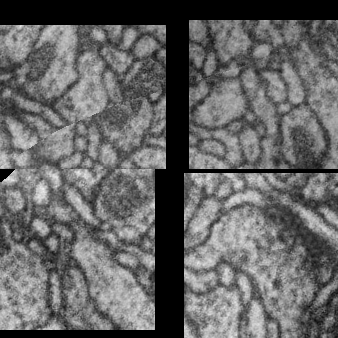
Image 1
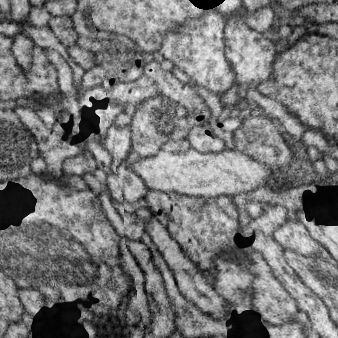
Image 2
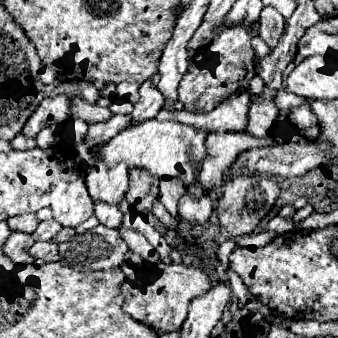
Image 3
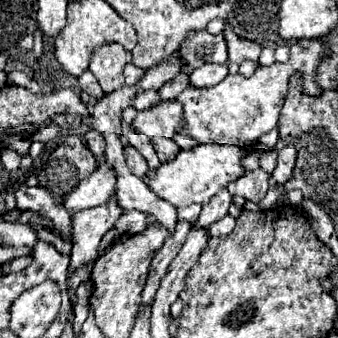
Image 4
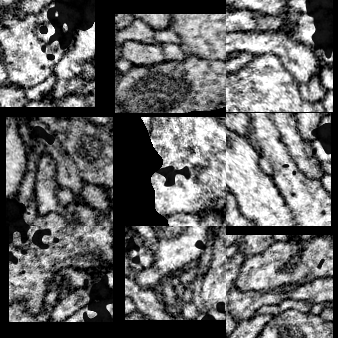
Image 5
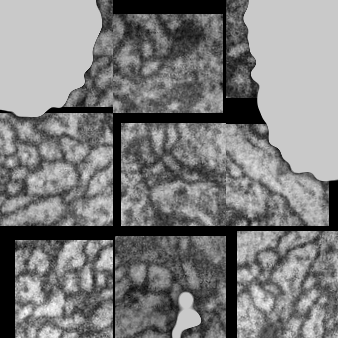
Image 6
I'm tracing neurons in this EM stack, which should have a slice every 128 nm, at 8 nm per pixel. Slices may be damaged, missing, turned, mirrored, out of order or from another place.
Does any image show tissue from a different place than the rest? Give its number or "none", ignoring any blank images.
none

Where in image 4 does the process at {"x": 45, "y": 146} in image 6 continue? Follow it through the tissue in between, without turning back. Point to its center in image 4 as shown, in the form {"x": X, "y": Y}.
{"x": 132, "y": 74}

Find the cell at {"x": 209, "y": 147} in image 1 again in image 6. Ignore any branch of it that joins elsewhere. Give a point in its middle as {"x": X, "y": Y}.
{"x": 29, "y": 157}

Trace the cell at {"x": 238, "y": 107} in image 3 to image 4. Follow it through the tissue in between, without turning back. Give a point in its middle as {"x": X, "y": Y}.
{"x": 189, "y": 214}

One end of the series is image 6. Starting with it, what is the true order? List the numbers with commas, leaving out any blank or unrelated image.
6, 5, 4, 3, 2, 1

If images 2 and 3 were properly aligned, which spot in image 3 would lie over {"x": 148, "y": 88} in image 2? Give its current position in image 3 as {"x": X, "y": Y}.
{"x": 126, "y": 235}

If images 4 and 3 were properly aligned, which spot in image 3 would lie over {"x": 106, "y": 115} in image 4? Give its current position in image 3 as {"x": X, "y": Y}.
{"x": 162, "y": 230}

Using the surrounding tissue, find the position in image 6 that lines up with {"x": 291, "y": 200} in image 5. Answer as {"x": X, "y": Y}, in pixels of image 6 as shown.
{"x": 104, "y": 216}

